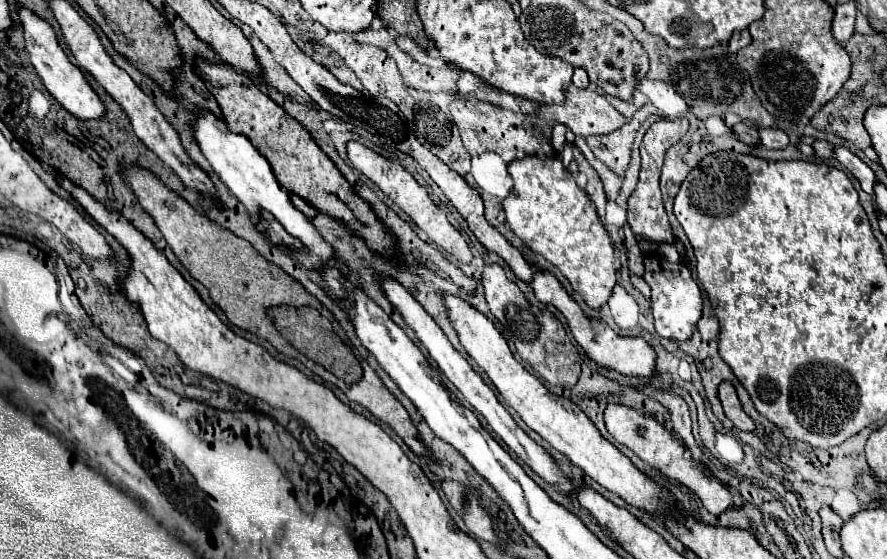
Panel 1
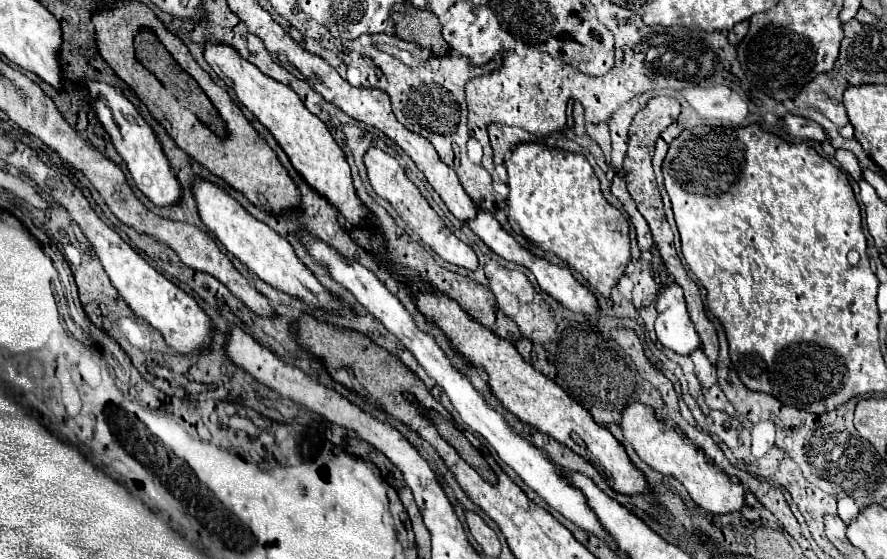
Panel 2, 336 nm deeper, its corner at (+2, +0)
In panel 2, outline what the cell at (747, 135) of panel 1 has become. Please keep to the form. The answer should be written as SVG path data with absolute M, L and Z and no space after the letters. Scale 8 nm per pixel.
M786 115L782 119L782 127L798 139L812 139L812 141L820 141L820 143L828 139L824 129L818 123L806 119L806 117L800 117L800 115Z

